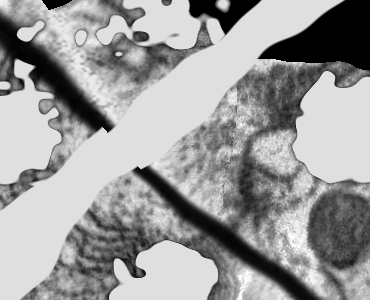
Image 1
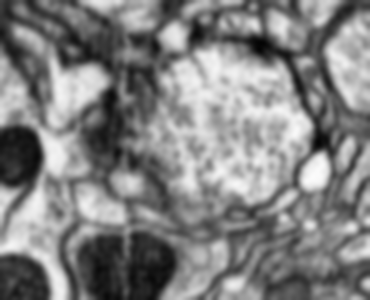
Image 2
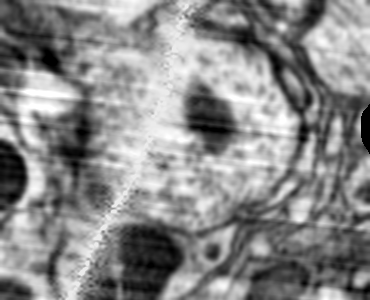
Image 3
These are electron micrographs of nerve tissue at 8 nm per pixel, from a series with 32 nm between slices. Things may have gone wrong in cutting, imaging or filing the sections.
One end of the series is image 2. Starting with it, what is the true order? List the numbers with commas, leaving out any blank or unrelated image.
2, 1, 3

